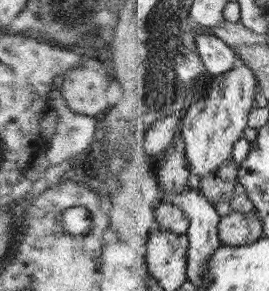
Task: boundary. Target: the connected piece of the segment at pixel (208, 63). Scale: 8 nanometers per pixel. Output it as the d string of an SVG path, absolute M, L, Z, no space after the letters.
M201 27L201 31L197 32L198 48L200 56L203 58L205 69L209 70L214 76L233 71L237 63L239 62L237 52L231 48L231 46L218 35L212 33L211 28L206 29Z

